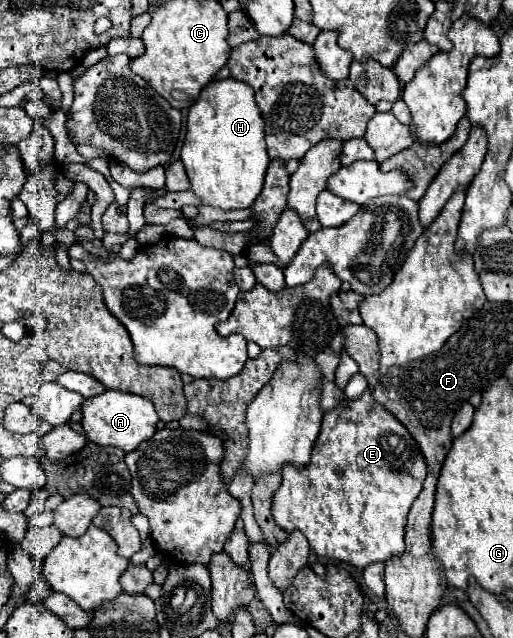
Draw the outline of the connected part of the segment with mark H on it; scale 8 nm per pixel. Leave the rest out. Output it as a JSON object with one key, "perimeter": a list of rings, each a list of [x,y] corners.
{"perimeter":[[[232,77],[208,83],[186,119],[188,131],[182,145],[182,163],[190,179],[190,191],[202,205],[224,211],[250,207],[264,185],[270,157],[264,143],[264,121],[254,91]]]}

